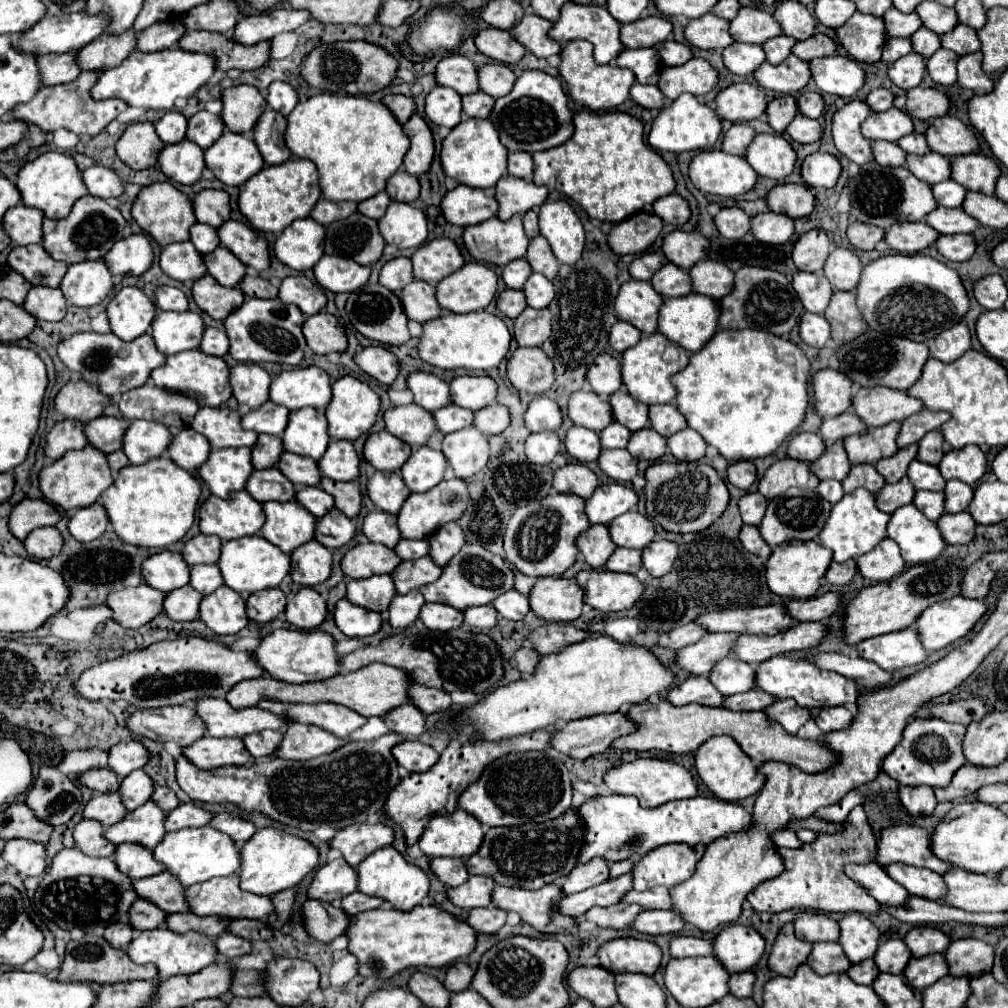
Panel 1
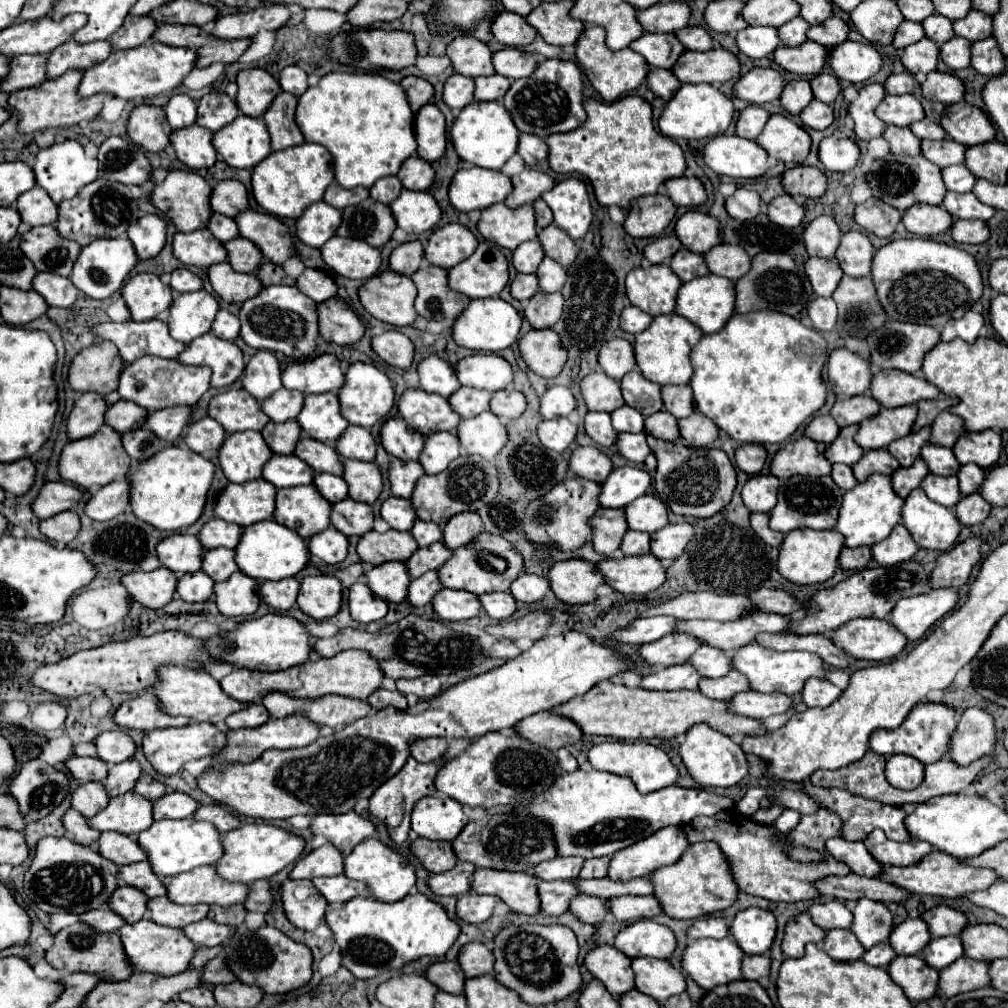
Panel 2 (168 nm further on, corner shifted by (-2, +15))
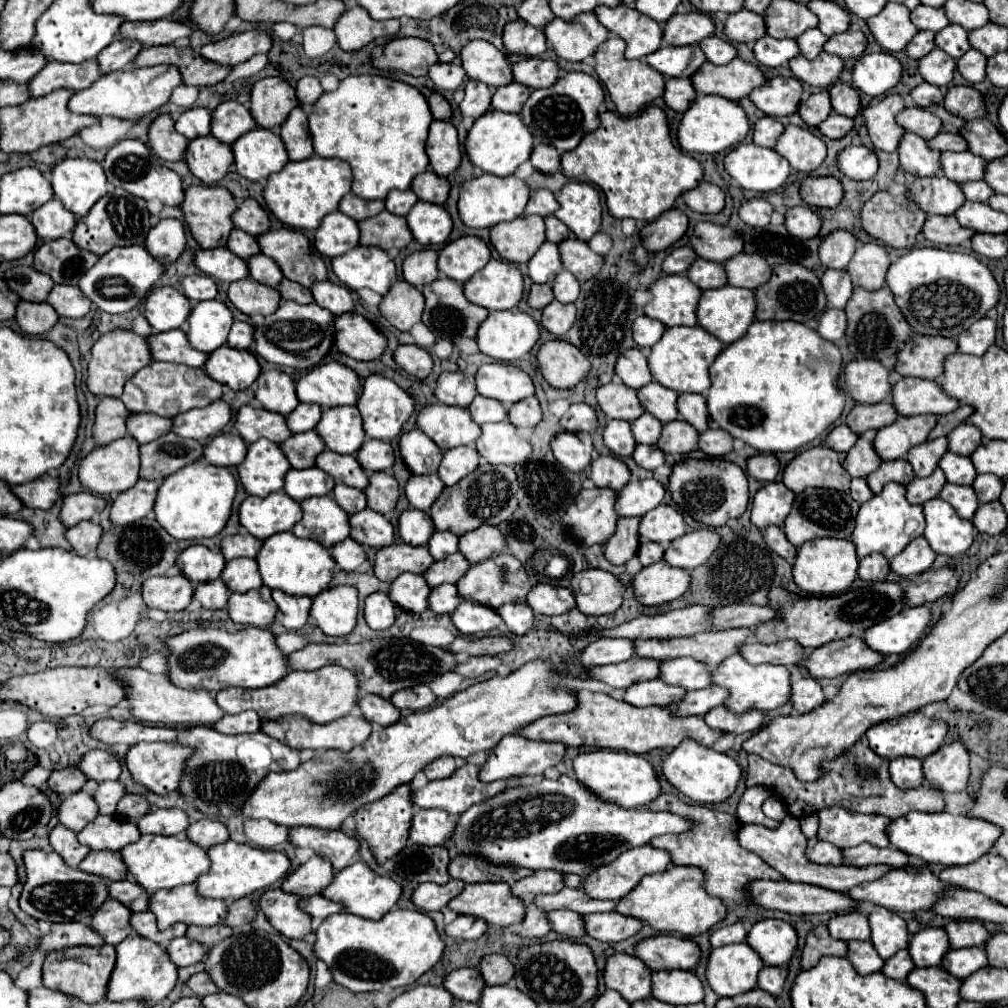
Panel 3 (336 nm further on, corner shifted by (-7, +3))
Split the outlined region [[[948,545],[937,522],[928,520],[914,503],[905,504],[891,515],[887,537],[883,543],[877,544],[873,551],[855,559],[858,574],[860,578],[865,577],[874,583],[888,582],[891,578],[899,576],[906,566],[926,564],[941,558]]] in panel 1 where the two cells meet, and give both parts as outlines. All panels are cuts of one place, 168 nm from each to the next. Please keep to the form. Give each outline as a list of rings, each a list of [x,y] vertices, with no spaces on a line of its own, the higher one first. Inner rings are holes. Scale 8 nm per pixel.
[[[914,503],[905,504],[893,512],[887,538],[898,544],[906,566],[934,562],[942,557],[949,545],[937,522],[928,520]]]
[[[887,538],[873,551],[855,559],[860,578],[865,577],[874,583],[888,582],[899,576],[906,565],[901,556],[900,547],[891,538]]]

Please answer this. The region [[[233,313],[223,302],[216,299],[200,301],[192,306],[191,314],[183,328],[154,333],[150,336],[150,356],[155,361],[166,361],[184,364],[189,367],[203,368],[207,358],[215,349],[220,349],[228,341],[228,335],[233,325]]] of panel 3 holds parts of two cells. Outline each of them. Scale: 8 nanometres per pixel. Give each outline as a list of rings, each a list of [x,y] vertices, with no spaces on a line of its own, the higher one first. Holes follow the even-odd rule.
[[[216,299],[200,301],[199,304],[192,306],[188,321],[183,326],[187,332],[190,345],[203,353],[210,353],[215,349],[220,349],[228,341],[228,335],[233,325],[233,313],[231,309],[223,302]]]
[[[183,328],[152,334],[149,347],[150,356],[155,361],[184,364],[194,368],[203,368],[210,355],[193,348]]]

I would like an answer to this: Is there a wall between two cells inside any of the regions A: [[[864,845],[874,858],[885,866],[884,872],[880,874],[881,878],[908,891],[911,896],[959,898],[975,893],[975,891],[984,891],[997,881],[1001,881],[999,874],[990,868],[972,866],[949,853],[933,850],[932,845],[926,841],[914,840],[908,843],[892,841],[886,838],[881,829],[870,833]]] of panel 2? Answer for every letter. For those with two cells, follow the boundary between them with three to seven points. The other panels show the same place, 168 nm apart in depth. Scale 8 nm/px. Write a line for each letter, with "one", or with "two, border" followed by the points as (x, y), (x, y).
A: two, border (933, 850), (914, 864), (908, 866), (885, 866)

